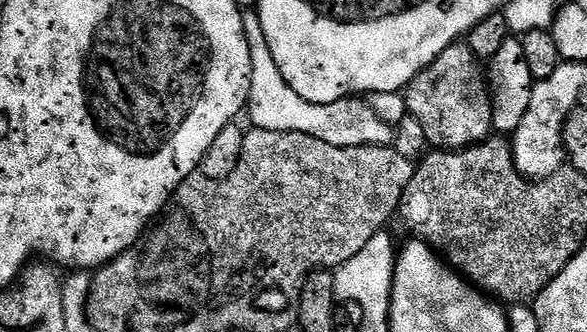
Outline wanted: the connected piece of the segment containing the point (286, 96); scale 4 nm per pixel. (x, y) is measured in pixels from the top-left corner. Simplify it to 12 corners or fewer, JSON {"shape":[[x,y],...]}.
{"shape":[[259,23],[247,117],[267,131],[359,147],[395,141],[368,100],[303,99],[283,79]]}

